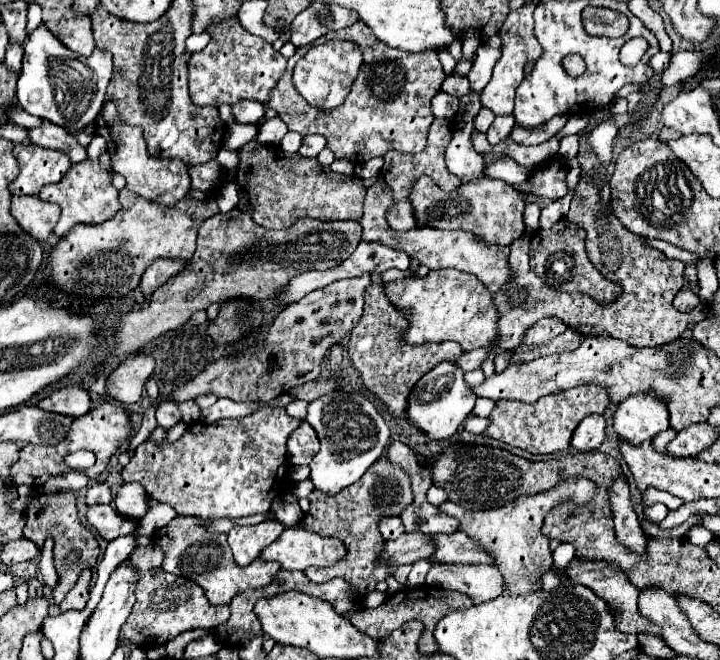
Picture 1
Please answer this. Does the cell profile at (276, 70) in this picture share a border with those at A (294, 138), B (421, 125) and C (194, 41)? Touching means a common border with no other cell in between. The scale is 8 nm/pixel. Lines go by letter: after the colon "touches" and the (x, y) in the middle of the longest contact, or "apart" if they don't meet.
A: apart
B: touches (277, 82)
C: touches (206, 45)

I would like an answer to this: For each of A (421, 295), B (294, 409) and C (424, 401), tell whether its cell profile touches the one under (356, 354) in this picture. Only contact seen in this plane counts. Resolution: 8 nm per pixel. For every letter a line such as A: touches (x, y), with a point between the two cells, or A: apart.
A: touches (430, 341)
B: apart
C: touches (416, 382)

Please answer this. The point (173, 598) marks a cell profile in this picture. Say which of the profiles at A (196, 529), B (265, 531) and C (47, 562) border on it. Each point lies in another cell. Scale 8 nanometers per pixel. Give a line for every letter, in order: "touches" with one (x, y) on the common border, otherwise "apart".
A: touches (184, 577)
B: apart
C: apart

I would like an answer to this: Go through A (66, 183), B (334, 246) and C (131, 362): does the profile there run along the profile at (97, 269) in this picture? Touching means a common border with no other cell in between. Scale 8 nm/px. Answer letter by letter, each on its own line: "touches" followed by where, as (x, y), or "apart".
A: touches (94, 224)
B: touches (197, 234)
C: apart

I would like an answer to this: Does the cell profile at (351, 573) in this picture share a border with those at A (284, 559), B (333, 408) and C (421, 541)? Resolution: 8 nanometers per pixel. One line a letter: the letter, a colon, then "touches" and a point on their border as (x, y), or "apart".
A: touches (325, 536)
B: touches (352, 483)
C: touches (385, 560)

